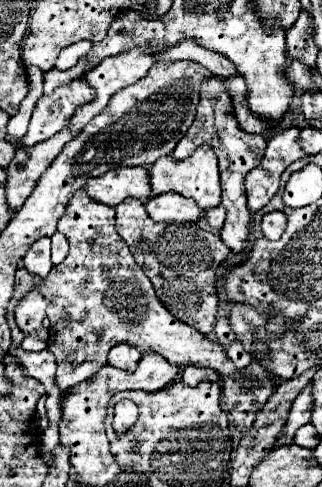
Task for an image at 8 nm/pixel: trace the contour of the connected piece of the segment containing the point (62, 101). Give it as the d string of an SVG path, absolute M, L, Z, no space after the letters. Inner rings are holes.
M83 78L73 80L69 86L53 92L51 96L41 96L35 104L29 130L23 136L23 146L33 146L57 134L63 126L67 126L75 108L87 104L95 98L95 92L83 84Z

